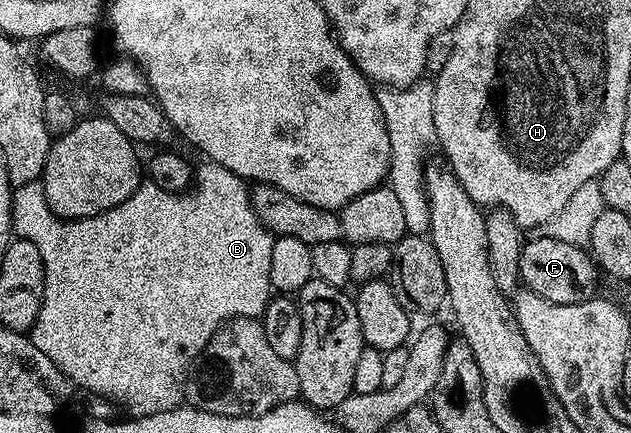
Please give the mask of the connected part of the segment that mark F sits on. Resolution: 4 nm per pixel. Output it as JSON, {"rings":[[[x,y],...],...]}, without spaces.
{"rings":[[[536,235],[535,238],[524,240],[521,259],[519,260],[519,279],[529,291],[541,295],[541,299],[549,299],[549,303],[561,303],[562,305],[579,305],[582,301],[590,301],[596,296],[599,285],[600,270],[594,260],[589,256],[586,248],[573,243],[561,243],[561,239],[553,239]]]}

